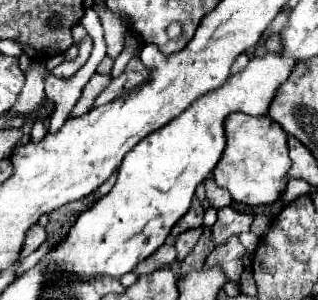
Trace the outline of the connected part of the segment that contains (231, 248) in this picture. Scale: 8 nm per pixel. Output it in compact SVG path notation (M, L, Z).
M228 239L226 243L222 243L222 247L216 247L208 255L206 263L208 265L220 265L226 271L228 279L232 283L238 283L238 279L240 279L240 275L244 271L244 265L242 265L244 253L246 253L246 249L240 243L240 239Z

